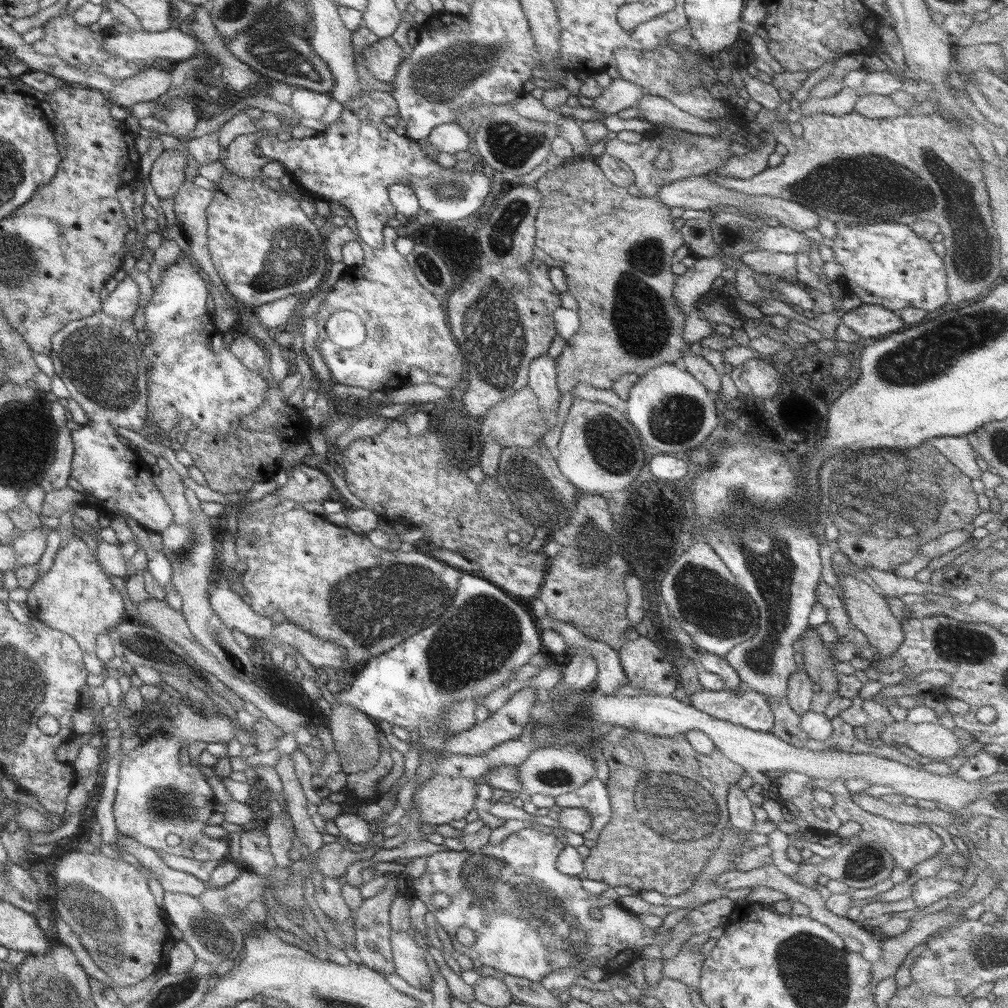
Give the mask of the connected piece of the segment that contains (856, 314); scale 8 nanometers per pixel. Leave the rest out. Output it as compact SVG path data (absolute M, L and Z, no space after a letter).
M861 303L852 310L845 311L839 318L840 324L853 332L860 341L865 338L882 338L897 333L902 322L896 312L885 307Z

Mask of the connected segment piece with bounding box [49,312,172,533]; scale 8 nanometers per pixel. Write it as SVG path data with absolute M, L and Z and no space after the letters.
M97 312L91 317L69 322L58 330L50 340L51 362L54 373L59 376L69 398L75 400L79 408L87 415L87 422L77 430L70 431L73 443L70 478L81 484L85 493L95 500L94 507L109 516L132 518L147 531L161 533L172 523L172 512L167 506L157 487L153 485L154 475L150 467L133 452L126 442L118 437L116 428L127 428L131 432L139 432L145 426L146 409L146 360L142 356L141 344L136 337L136 330L129 321L119 321L104 313Z

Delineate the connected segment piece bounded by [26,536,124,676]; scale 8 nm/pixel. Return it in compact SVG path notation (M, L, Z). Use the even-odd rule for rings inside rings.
M74 536L57 550L47 573L27 589L26 604L30 618L74 640L81 650L86 674L98 676L102 672L102 663L95 655L95 640L120 622L124 616L123 598L81 539Z

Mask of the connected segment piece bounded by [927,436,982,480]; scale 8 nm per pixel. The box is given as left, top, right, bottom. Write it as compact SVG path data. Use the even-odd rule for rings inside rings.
M964 436L930 438L927 442L948 458L952 466L955 466L966 478L970 480L980 478L982 472L975 463L975 451Z

